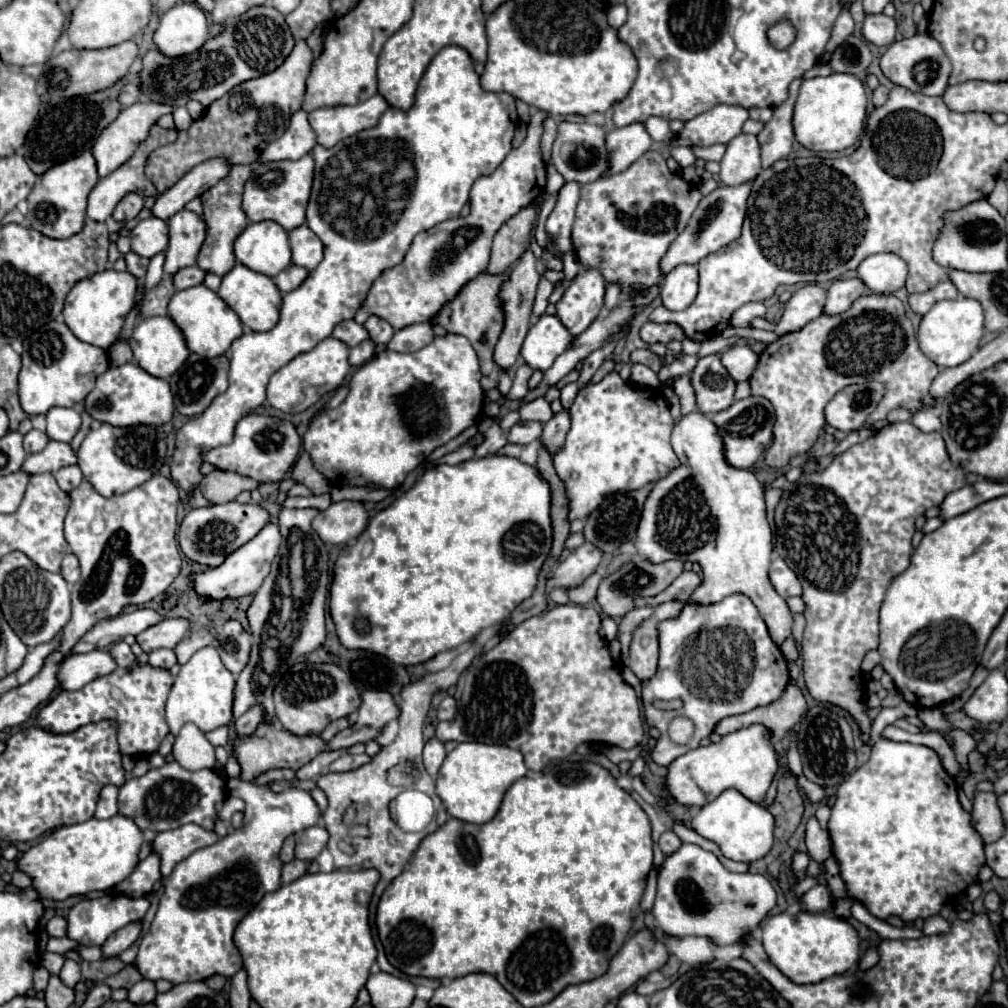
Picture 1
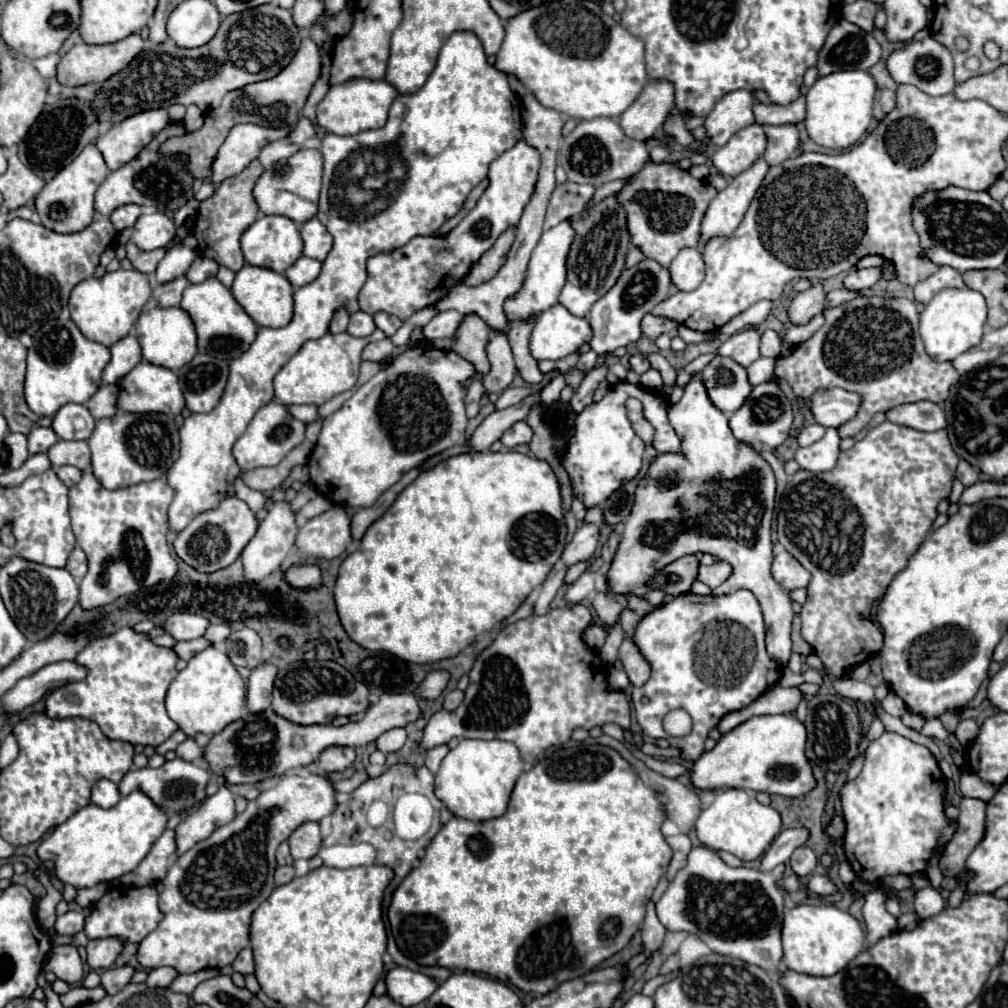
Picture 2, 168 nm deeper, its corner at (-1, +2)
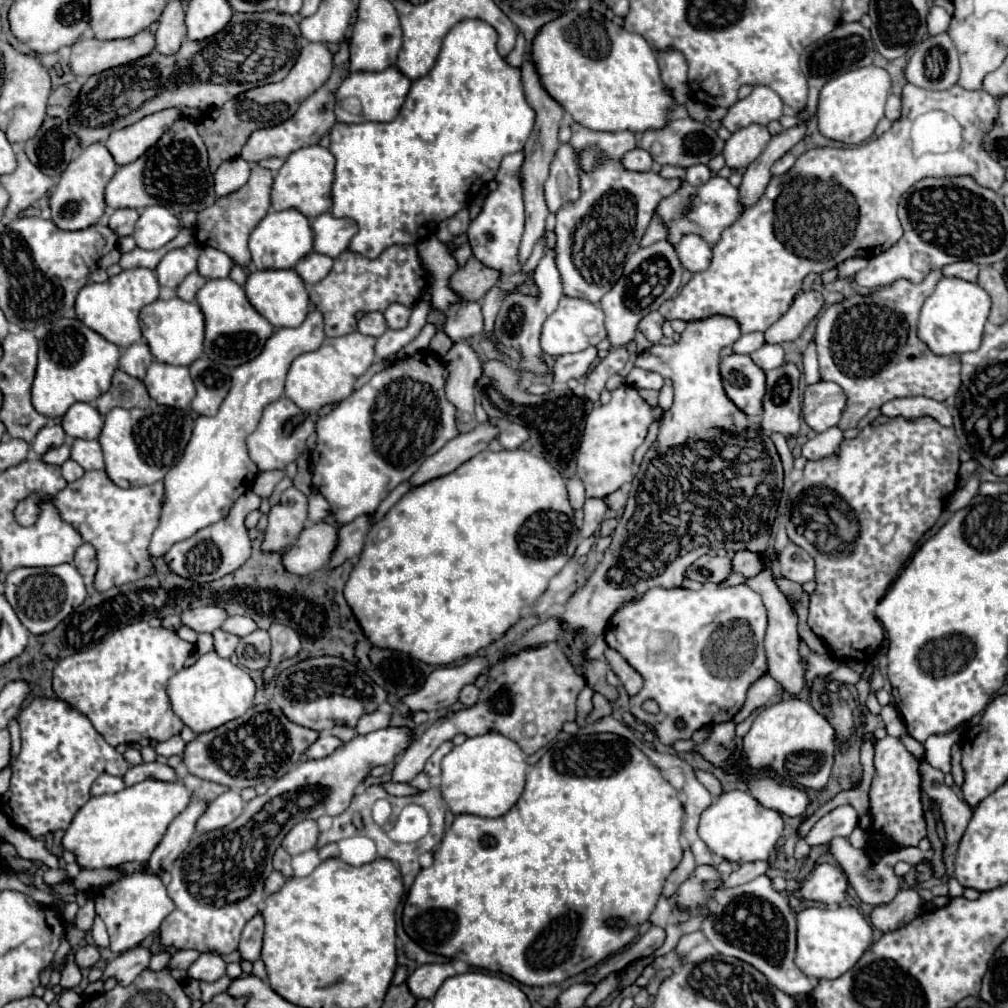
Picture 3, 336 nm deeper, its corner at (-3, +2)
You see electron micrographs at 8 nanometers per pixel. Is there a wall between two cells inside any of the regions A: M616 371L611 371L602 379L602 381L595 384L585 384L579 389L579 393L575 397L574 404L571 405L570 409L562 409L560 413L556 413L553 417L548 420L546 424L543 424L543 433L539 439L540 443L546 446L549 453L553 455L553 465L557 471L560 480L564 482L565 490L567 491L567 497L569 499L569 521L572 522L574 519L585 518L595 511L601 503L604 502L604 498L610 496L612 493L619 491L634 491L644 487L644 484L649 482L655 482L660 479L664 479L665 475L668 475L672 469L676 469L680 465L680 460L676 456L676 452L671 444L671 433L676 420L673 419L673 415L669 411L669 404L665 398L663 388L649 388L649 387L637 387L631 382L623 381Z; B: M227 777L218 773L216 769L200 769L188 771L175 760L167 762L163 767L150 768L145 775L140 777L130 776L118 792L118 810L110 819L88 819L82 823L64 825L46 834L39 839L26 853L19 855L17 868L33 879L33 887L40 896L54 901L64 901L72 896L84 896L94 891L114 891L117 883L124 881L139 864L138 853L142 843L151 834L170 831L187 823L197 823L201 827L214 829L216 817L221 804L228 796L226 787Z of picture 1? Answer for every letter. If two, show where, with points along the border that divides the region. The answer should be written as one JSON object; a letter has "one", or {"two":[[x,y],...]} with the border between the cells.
{"A":{"two":[[569,409],[570,426],[564,436],[562,445],[553,455]]},"B":{"two":[[118,812],[130,816],[146,834]]}}

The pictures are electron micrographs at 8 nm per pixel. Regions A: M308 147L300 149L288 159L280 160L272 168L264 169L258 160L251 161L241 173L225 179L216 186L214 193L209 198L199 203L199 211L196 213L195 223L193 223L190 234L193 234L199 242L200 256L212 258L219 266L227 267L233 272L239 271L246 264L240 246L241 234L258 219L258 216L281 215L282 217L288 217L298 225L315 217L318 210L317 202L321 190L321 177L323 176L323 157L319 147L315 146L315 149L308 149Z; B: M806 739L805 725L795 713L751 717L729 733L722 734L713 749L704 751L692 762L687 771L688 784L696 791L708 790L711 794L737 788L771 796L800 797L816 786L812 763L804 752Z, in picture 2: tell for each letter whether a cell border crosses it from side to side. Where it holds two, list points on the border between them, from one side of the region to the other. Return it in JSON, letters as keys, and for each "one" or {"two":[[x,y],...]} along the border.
{"A":{"two":[[264,169],[254,182],[252,188],[254,201],[261,214]]},"B":"one"}

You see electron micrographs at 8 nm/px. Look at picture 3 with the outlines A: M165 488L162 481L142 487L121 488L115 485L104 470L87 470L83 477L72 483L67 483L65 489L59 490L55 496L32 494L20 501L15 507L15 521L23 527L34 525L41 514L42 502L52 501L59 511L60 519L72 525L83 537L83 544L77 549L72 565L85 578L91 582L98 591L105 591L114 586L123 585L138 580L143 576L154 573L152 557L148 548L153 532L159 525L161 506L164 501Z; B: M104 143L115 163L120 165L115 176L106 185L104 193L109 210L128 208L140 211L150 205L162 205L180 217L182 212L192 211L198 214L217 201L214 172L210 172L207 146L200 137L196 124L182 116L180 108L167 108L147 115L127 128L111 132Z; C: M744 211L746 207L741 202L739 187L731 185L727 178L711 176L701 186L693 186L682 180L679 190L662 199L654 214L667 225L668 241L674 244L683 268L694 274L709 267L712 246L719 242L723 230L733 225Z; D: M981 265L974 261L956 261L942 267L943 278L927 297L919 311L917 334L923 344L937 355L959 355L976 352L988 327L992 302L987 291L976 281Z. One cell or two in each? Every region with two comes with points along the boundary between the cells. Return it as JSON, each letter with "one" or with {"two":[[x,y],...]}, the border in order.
{"A":{"two":[[84,542],[87,541],[95,549],[97,568],[92,581]]},"B":{"two":[[181,116],[146,151],[135,160],[120,166]]},"C":{"two":[[674,244],[685,233],[692,232],[698,234],[711,246]]},"D":{"two":[[944,277],[956,276],[975,282]]}}

